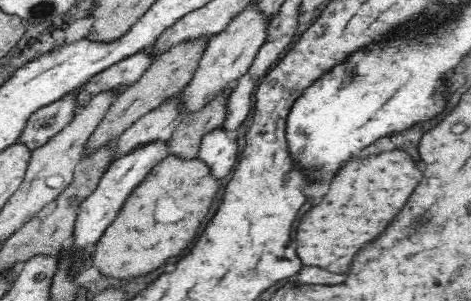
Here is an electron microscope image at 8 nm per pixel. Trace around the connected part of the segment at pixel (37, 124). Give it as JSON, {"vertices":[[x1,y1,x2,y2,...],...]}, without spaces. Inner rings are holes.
{"vertices":[[82,86,75,87,58,101,36,110,28,118,24,131,19,137,20,142,26,142,28,147,34,151,60,133,79,110,78,93,80,93,80,89]]}

